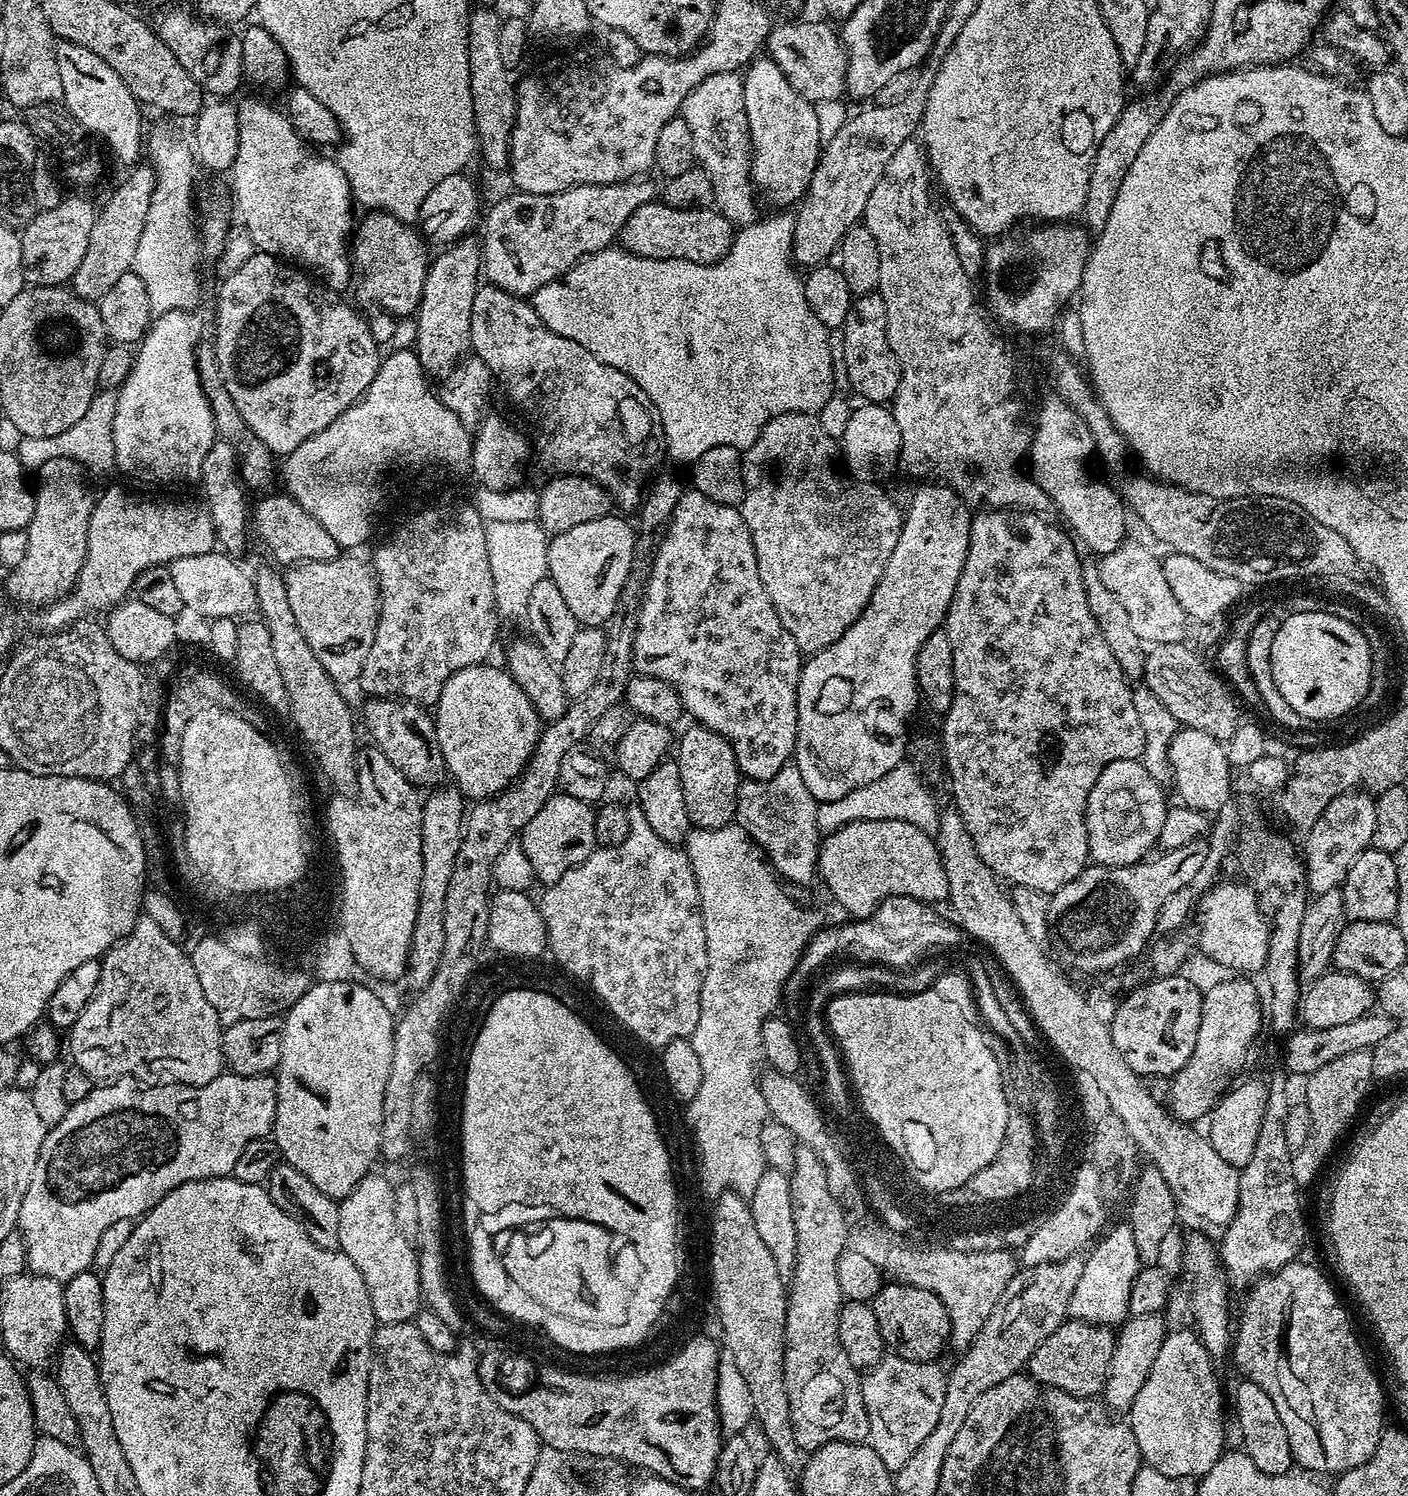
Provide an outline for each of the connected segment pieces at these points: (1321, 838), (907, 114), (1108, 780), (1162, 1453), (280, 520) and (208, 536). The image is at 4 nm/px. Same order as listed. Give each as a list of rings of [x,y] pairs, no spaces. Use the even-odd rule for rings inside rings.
[[[1345,793],[1327,804],[1318,822],[1307,829],[1306,848],[1304,852],[1302,850],[1307,885],[1311,893],[1320,895],[1343,883],[1350,865],[1357,860],[1359,854],[1371,847],[1376,822],[1376,804],[1371,795]]]
[[[924,72],[920,88],[912,84],[910,90],[894,102],[873,103],[872,108],[862,109],[857,116],[849,115],[838,134],[823,145],[810,186],[804,192],[804,199],[799,201],[797,212],[794,212],[796,225],[792,231],[792,259],[801,269],[825,263],[828,255],[839,249],[848,231],[861,223],[866,202],[870,202],[870,193],[874,186],[878,186],[878,178],[882,178],[890,158],[894,158],[894,150],[898,150],[902,142],[913,139],[923,125],[928,105],[924,99],[924,88],[933,86],[932,72]]]
[[[1140,760],[1112,762],[1098,782],[1094,782],[1088,800],[1086,815],[1091,859],[1106,868],[1128,868],[1141,863],[1149,855],[1147,852],[1160,843],[1170,807],[1169,801],[1164,801],[1164,792],[1162,785],[1150,778]]]
[[[1191,1327],[1180,1328],[1177,1332],[1169,1331],[1165,1335],[1162,1350],[1158,1350],[1158,1358],[1154,1358],[1154,1366],[1150,1366],[1146,1386],[1142,1386],[1142,1390],[1138,1390],[1138,1398],[1134,1398],[1134,1406],[1130,1413],[1132,1433],[1138,1442],[1141,1461],[1147,1467],[1158,1470],[1158,1474],[1166,1474],[1170,1478],[1199,1478],[1205,1476],[1210,1470],[1210,1466],[1214,1466],[1214,1462],[1218,1462],[1218,1458],[1223,1456],[1226,1451],[1226,1445],[1224,1445],[1224,1396],[1220,1393],[1220,1380],[1216,1377],[1216,1368],[1212,1364],[1215,1364],[1214,1357],[1208,1353],[1206,1346]]]
[[[264,494],[257,504],[251,509],[250,516],[260,527],[260,536],[264,539],[266,547],[272,551],[272,556],[278,563],[283,566],[295,566],[305,562],[322,562],[323,560],[334,560],[341,555],[342,549],[334,538],[330,538],[330,533],[327,532],[326,526],[322,526],[322,522],[318,522],[318,518],[314,518],[306,511],[302,505],[292,499],[291,495],[283,494],[284,496],[270,496],[274,494]]]
[[[108,488],[93,503],[88,527],[86,562],[76,580],[76,587],[62,600],[47,609],[44,624],[48,630],[60,630],[79,621],[84,611],[111,610],[133,591],[136,577],[153,566],[168,566],[172,561],[188,555],[202,555],[217,547],[212,520],[203,507],[183,504],[180,500],[147,500],[144,496],[131,496],[120,488]]]

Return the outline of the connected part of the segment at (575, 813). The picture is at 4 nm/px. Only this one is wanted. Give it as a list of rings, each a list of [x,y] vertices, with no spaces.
[[[553,794],[538,810],[538,814],[530,819],[518,836],[518,842],[524,853],[530,858],[533,877],[547,886],[558,882],[566,870],[586,862],[598,845],[594,832],[596,813],[592,804],[582,802],[578,798],[570,798],[563,794]]]

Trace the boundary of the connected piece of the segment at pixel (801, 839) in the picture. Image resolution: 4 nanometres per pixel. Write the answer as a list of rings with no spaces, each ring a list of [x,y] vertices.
[[[788,763],[769,780],[744,778],[740,781],[736,820],[789,885],[808,884],[812,879],[817,879],[822,843],[822,833],[816,821],[817,807],[818,801],[810,794],[795,763]]]

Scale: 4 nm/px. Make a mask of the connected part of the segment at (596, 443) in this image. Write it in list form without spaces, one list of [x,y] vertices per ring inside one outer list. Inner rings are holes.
[[[495,286],[487,287],[481,287],[476,293],[472,311],[471,351],[488,367],[495,379],[497,376],[508,387],[509,394],[526,411],[532,412],[537,426],[544,428],[540,436],[544,439],[544,456],[553,473],[586,476],[608,491],[615,507],[621,508],[621,513],[635,513],[645,497],[650,477],[657,471],[655,468],[666,460],[668,443],[654,402],[650,402],[646,390],[642,390],[634,378],[602,362],[590,354],[586,346],[554,334],[554,330],[544,325],[527,299],[503,292]]]

